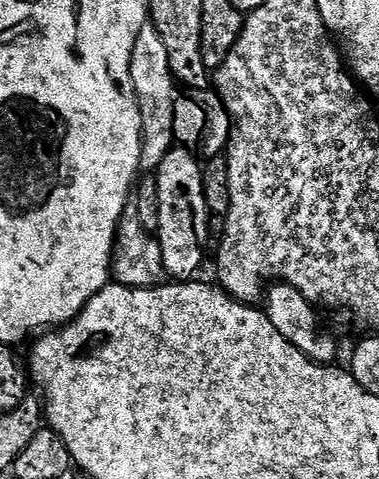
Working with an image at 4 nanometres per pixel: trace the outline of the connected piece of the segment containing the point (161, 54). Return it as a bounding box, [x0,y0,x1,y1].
[131,24,177,173]

